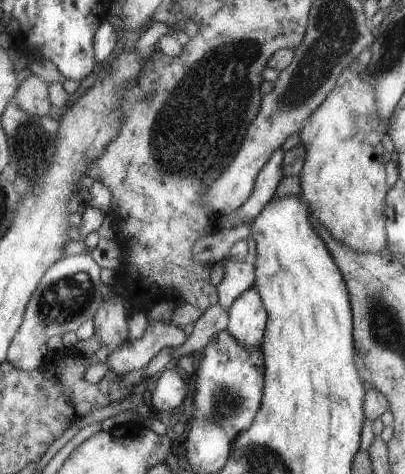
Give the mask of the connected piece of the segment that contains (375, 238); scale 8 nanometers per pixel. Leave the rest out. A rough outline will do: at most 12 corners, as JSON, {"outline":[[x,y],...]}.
{"outline":[[365,65],[298,133],[310,215],[363,255],[387,248],[387,185]]}

